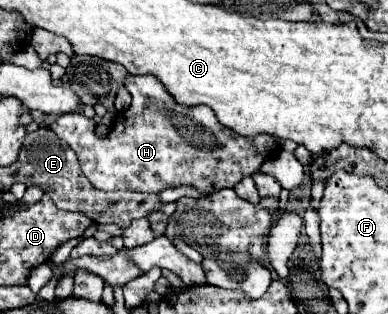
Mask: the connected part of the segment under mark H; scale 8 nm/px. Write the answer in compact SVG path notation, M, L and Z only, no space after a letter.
M128 75L126 77L126 89L132 95L132 105L124 111L118 113L114 119L114 127L108 133L108 137L100 139L94 133L94 121L88 119L82 113L64 113L60 115L50 127L52 131L68 141L72 149L76 151L80 159L80 167L84 175L96 185L96 189L102 191L116 191L116 189L128 189L128 191L140 191L140 193L160 193L168 187L178 187L178 185L190 185L196 187L204 195L212 195L218 189L234 187L238 181L242 181L246 175L252 175L254 171L260 169L262 161L266 155L272 155L276 151L276 143L268 135L258 135L254 139L234 135L232 129L224 127L218 123L214 111L206 105L180 105L176 103L160 83L154 81L150 75Z

